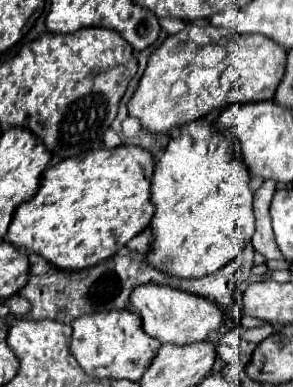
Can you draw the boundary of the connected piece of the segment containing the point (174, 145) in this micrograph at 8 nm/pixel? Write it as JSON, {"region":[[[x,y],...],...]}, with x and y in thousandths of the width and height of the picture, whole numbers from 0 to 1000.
{"region":[[[669,310],[614,331],[614,351],[580,362],[567,393],[539,413],[526,460],[519,460],[519,527],[532,553],[512,574],[512,599],[526,620],[498,651],[505,682],[526,698],[587,708],[608,718],[696,718],[744,703],[765,682],[805,667],[867,605],[867,553],[860,553],[860,496],[846,486],[853,450],[833,419],[799,408],[805,346],[737,341],[730,326],[703,310]]]}

